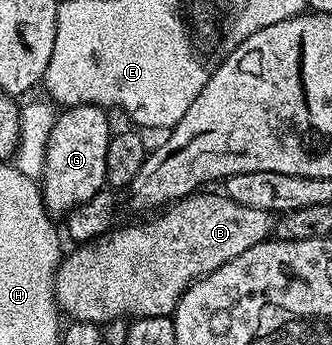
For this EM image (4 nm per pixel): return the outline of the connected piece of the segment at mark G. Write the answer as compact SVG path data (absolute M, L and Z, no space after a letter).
M85 103L79 107L67 107L55 118L40 180L42 200L51 216L69 215L107 186L106 162L112 128L106 115L109 114L103 108Z

